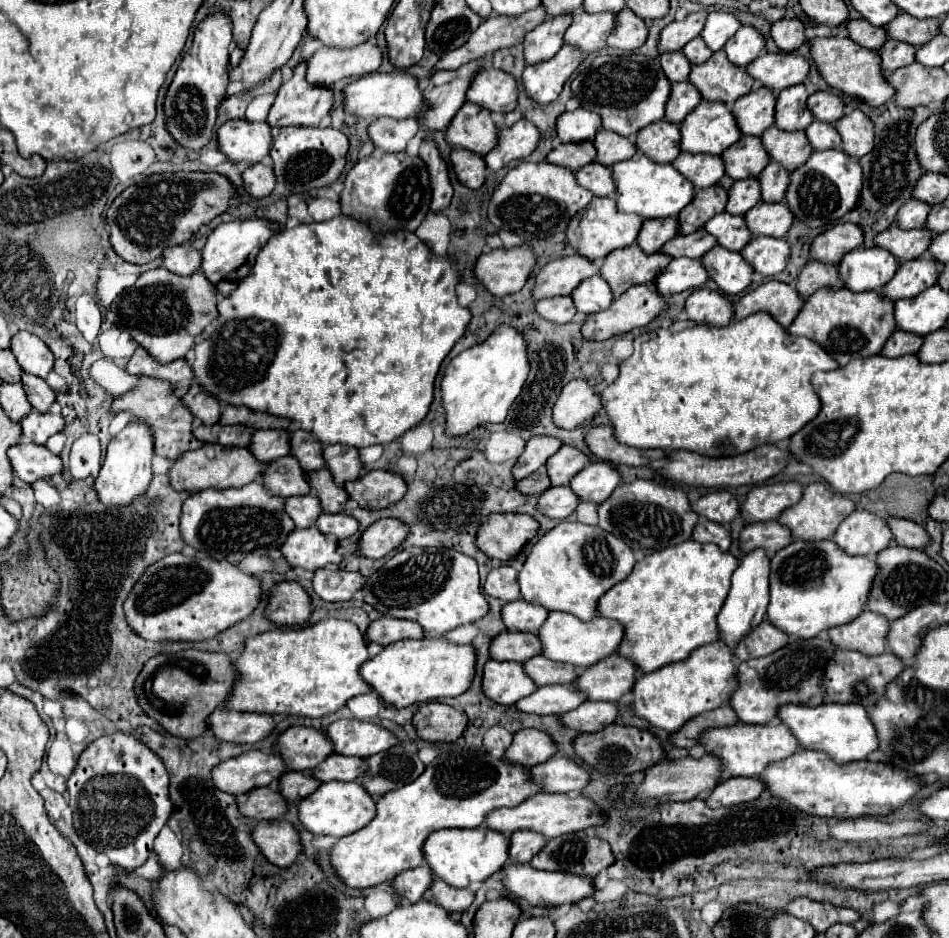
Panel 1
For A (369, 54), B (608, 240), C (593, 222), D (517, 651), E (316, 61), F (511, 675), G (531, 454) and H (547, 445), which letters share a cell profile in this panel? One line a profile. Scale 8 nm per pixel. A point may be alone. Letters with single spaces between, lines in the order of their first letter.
A E
B C
D
F
G H

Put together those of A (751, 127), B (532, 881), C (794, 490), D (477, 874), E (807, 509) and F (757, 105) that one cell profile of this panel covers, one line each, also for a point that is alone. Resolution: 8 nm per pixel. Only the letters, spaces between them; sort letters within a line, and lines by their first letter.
A F
B
C
D
E

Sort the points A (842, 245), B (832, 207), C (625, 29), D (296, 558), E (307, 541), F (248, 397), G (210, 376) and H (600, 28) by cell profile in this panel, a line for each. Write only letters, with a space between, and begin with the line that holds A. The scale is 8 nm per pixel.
A
B
C
D E
F G
H

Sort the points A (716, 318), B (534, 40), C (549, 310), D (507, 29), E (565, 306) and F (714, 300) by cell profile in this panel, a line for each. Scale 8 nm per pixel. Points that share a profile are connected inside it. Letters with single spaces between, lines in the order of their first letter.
A F
B
C E
D

